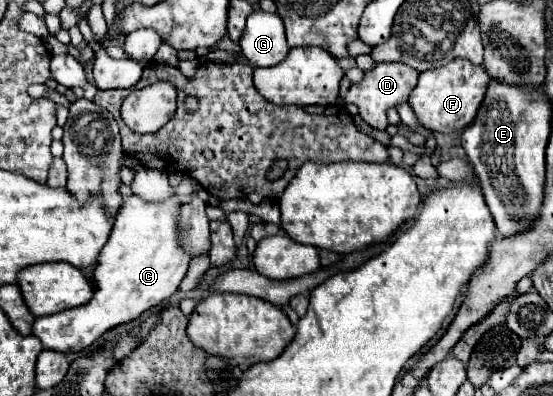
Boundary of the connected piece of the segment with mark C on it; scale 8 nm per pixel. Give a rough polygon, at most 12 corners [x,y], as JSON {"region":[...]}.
{"region":[[177,194],[125,196],[93,300],[37,318],[79,352],[175,294],[191,262]]}

